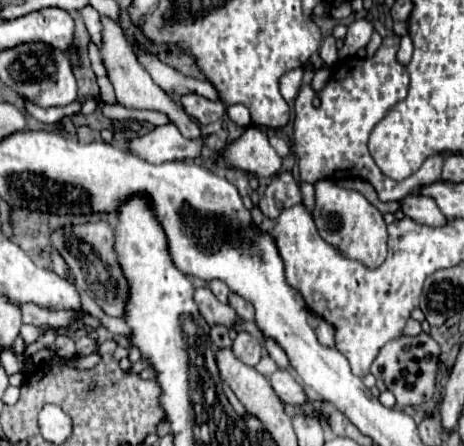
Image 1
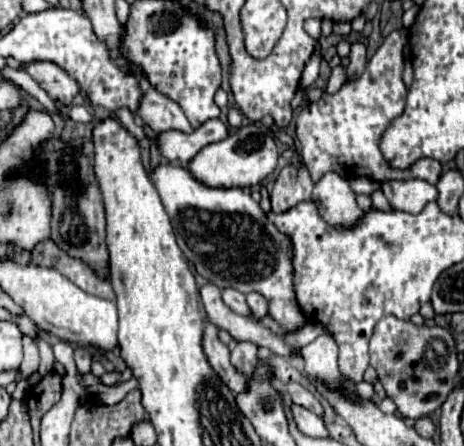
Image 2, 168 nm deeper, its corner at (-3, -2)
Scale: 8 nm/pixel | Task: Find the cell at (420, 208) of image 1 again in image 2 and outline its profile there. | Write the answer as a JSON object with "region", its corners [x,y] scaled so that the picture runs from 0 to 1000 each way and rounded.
{"region":[[[914,401],[836,406],[836,410],[819,410],[819,424],[849,469],[875,478],[905,478],[918,455],[944,446],[940,419],[914,410]]]}

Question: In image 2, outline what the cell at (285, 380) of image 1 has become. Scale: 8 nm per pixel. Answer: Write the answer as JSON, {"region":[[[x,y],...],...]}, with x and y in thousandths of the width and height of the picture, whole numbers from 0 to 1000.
{"region":[[[629,854],[629,859],[621,859],[621,877],[625,877],[625,890],[629,890],[629,899],[634,899],[638,908],[651,908],[651,913],[668,917],[668,922],[681,926],[685,935],[698,930],[698,917],[694,917],[685,890],[677,890],[659,868],[651,868],[647,859],[634,859],[634,854]]]}

